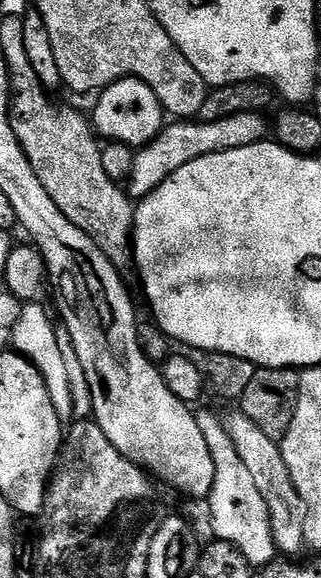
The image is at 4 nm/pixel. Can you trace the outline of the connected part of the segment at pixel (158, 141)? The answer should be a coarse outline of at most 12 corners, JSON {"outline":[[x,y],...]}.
{"outline":[[258,112],[174,120],[141,147],[128,179],[147,198],[176,168],[263,141]]}

